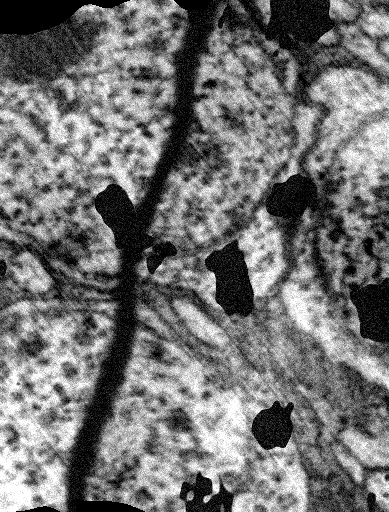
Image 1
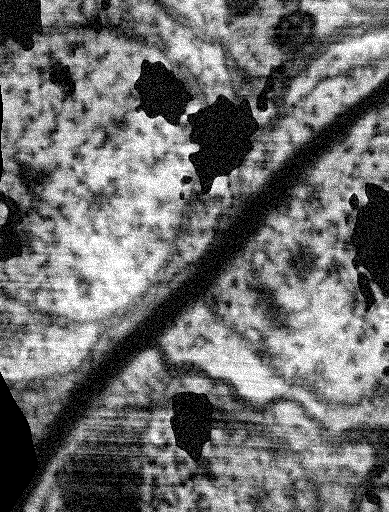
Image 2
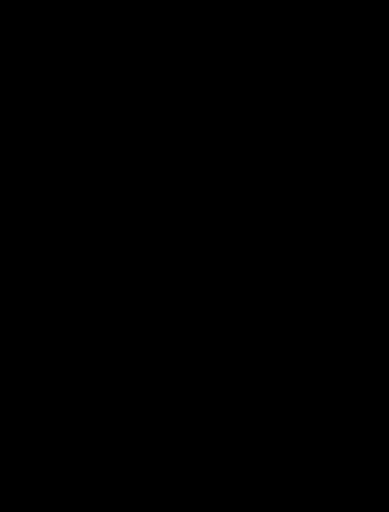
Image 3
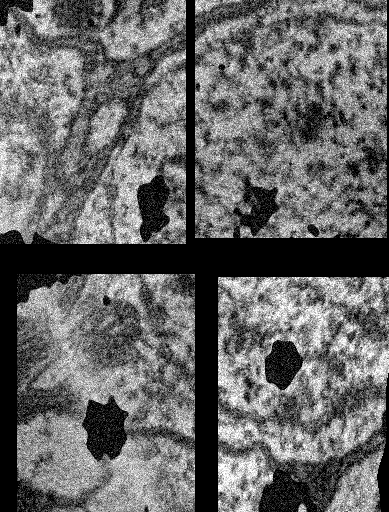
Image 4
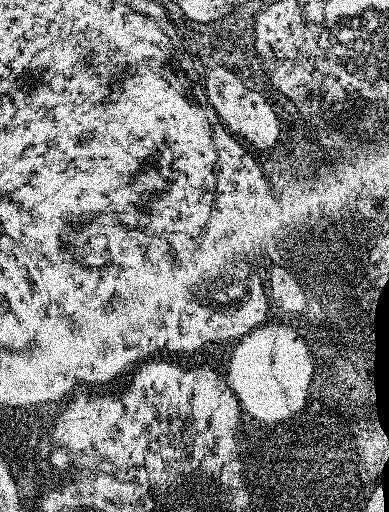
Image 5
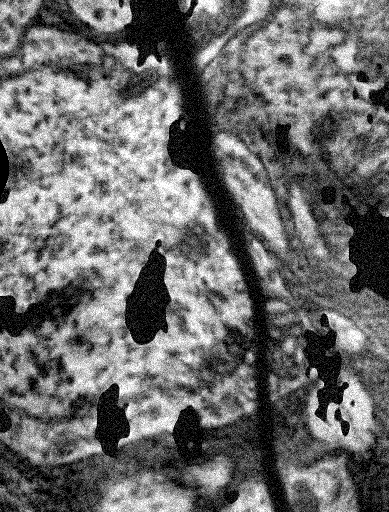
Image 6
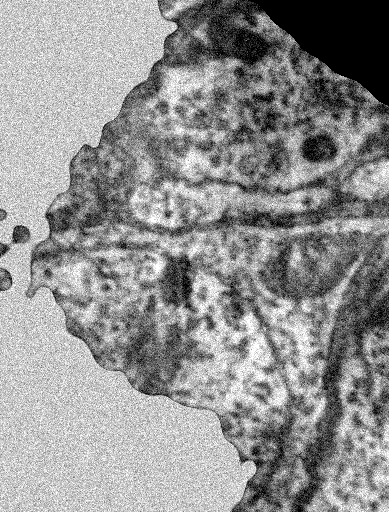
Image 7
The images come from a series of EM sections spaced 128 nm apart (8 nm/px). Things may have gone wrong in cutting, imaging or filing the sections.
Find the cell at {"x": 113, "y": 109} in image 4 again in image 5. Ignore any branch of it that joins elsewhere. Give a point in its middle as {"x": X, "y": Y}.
{"x": 245, "y": 112}

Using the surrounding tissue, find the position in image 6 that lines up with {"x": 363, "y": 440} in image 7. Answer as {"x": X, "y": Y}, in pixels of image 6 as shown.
{"x": 216, "y": 466}

